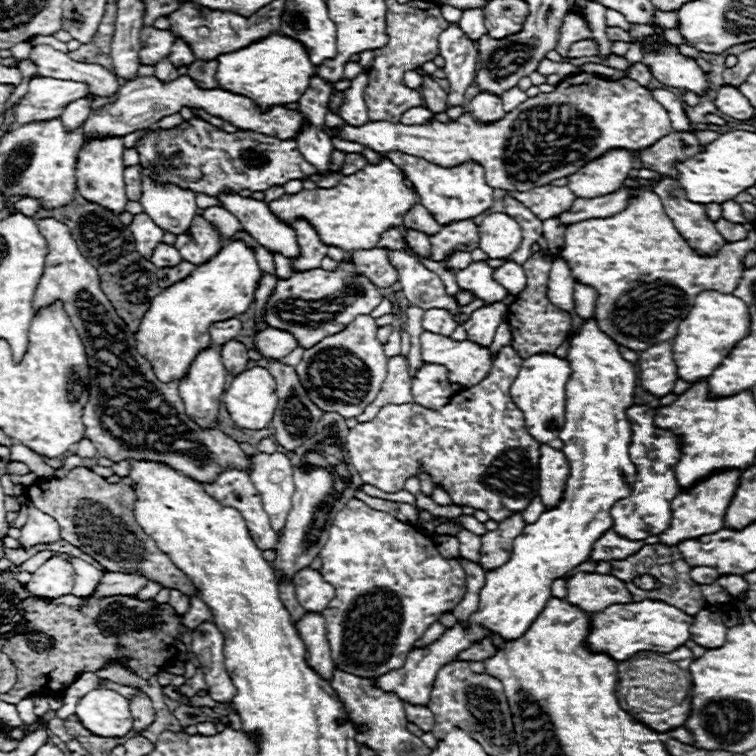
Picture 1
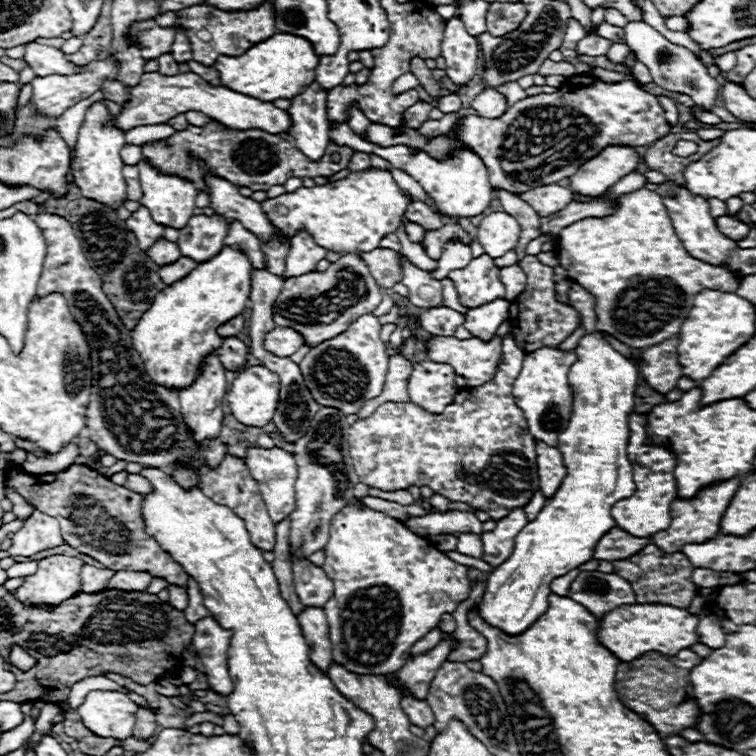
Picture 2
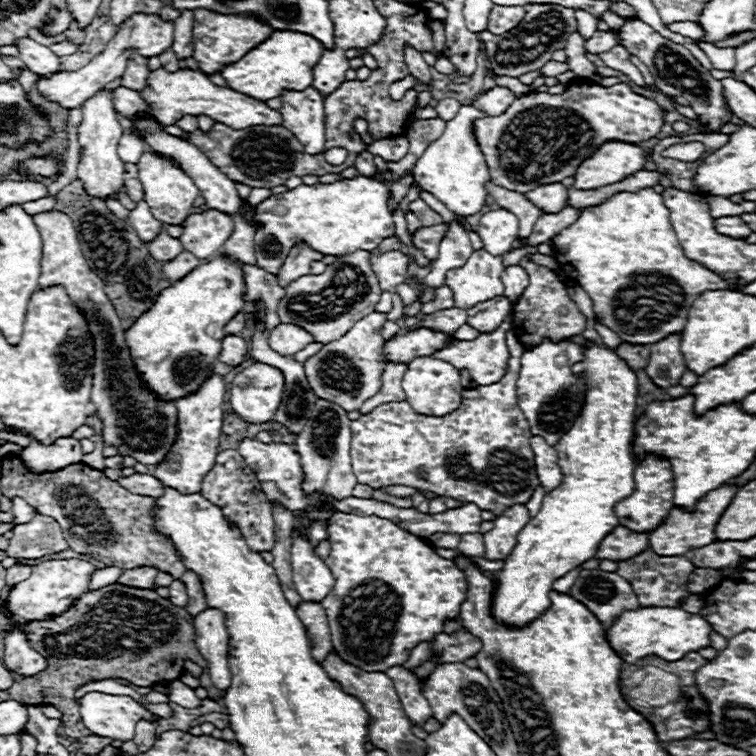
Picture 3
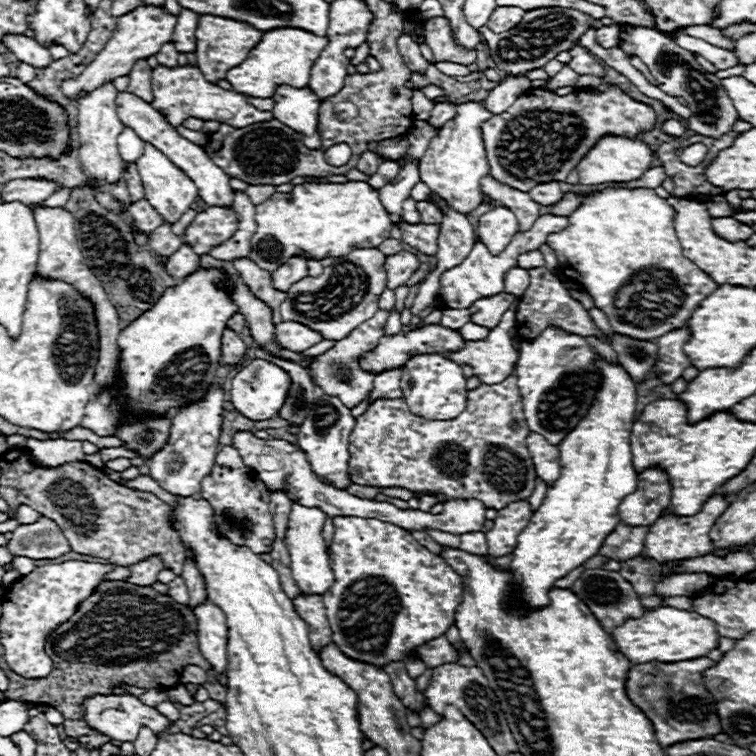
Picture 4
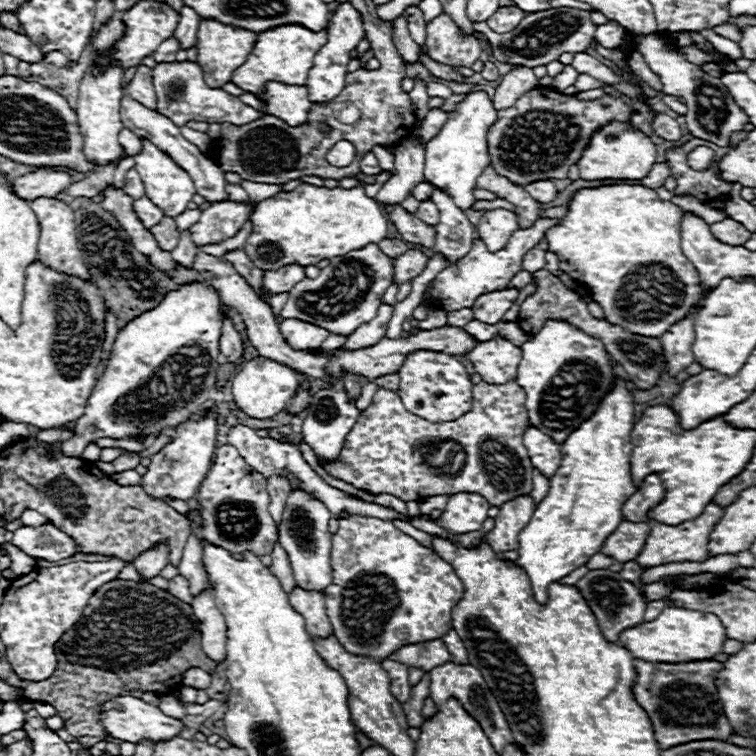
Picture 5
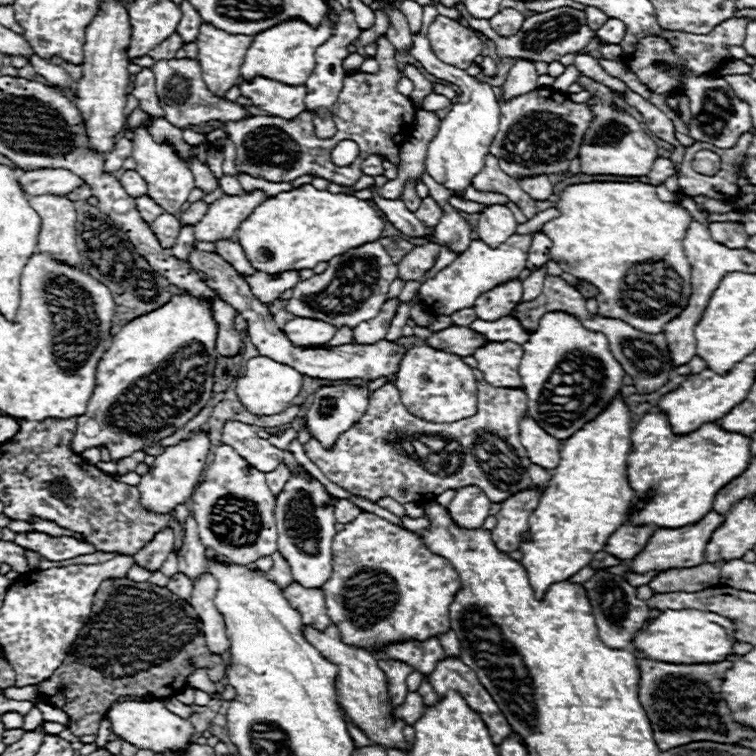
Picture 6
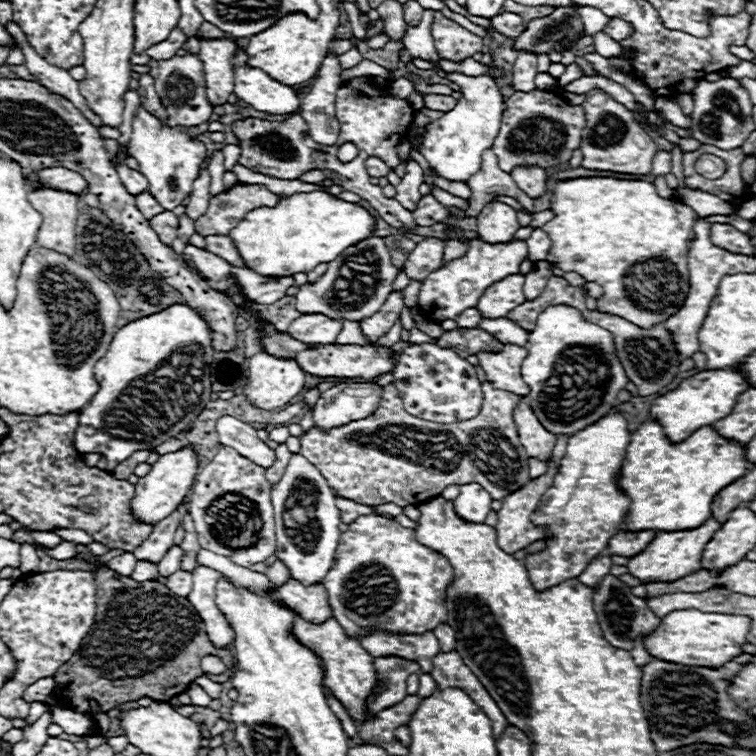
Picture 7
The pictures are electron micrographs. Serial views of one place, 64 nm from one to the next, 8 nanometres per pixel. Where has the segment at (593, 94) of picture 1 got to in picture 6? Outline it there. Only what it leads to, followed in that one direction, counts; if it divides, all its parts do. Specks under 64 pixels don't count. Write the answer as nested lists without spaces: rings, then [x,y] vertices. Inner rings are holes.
[[[536,88],[500,108],[500,126],[490,144],[490,154],[500,162],[500,170],[512,178],[532,178],[540,174],[566,174],[570,160],[578,158],[586,130],[594,120],[588,104],[572,102],[554,88]]]

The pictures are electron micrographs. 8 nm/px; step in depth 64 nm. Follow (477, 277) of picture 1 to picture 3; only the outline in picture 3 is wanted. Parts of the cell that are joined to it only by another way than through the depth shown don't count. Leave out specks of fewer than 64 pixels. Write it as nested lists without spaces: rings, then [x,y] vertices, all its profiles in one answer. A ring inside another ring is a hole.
[[[478,250],[468,258],[466,266],[446,274],[446,284],[454,292],[456,306],[468,310],[478,302],[504,294],[504,284],[500,280],[502,272],[502,256],[492,256],[486,250]]]

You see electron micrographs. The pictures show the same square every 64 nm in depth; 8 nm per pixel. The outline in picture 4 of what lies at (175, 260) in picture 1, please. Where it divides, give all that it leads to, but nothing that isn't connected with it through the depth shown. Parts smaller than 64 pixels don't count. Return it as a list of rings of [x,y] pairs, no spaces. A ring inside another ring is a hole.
[[[168,222],[158,226],[158,230],[154,230],[154,236],[150,236],[150,250],[156,256],[170,258],[176,250],[180,250],[180,246],[182,246],[182,238],[172,234]]]

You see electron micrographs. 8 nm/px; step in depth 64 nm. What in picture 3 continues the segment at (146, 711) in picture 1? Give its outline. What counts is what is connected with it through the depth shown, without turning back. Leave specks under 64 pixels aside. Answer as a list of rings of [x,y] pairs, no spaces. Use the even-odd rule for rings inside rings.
[[[140,720],[136,724],[134,742],[138,744],[140,752],[146,752],[156,742],[156,724],[154,722],[148,722],[148,720]]]

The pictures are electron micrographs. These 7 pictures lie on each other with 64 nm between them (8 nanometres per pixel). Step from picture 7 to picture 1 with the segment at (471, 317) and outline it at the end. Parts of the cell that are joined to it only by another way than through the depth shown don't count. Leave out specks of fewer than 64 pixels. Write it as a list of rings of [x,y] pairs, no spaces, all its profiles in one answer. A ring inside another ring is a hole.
[[[430,308],[430,310],[424,312],[424,318],[422,318],[422,328],[424,330],[430,330],[430,332],[442,334],[442,336],[450,336],[456,326],[458,324],[454,322],[452,314],[448,314],[446,310]]]

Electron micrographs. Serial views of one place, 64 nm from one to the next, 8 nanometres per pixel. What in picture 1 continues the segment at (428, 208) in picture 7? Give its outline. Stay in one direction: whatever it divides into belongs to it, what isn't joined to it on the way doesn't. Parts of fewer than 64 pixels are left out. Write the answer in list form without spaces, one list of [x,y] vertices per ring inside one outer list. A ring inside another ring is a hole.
[[[422,204],[414,206],[414,210],[408,210],[408,214],[404,218],[404,226],[412,228],[412,230],[420,230],[426,236],[436,234],[442,228],[442,226],[438,226],[438,222],[434,222],[434,218],[428,214],[428,210]]]

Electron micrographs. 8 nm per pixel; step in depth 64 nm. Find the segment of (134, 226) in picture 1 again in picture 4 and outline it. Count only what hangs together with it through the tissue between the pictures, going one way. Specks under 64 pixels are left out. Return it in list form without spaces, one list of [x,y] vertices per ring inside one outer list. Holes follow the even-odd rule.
[[[138,200],[128,208],[128,214],[134,218],[134,226],[138,232],[150,236],[164,220],[154,212],[154,208],[146,200]]]

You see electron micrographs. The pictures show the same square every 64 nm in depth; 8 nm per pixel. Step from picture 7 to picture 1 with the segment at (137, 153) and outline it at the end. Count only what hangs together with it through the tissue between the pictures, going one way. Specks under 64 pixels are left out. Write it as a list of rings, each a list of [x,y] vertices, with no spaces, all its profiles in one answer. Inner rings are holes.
[[[142,178],[144,212],[164,230],[172,234],[184,234],[196,216],[196,196],[190,190],[178,190],[178,186],[158,186],[152,178]]]

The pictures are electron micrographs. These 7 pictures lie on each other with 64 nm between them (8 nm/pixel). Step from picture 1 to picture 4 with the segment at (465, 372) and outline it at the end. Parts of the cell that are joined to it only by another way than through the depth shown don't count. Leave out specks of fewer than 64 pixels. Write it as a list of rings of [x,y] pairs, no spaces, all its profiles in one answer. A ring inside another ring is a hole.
[[[516,302],[514,306],[502,316],[502,322],[490,330],[484,340],[466,342],[458,352],[448,352],[446,358],[474,368],[474,376],[482,384],[498,384],[502,382],[514,368],[518,360],[518,352],[512,348],[508,332],[514,328],[516,318]]]

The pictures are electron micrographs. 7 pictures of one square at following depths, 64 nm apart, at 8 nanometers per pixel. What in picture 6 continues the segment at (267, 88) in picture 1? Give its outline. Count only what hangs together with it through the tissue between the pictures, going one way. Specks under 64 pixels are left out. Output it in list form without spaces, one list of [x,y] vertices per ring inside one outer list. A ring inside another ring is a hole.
[[[326,16],[322,20],[322,26],[318,26],[318,28],[312,28],[302,20],[290,20],[290,22],[282,22],[274,28],[268,28],[266,32],[260,32],[254,36],[254,42],[240,68],[240,78],[252,80],[256,76],[262,76],[262,78],[278,80],[282,84],[302,86],[316,66],[316,60],[314,60],[316,48],[322,46],[330,38],[330,34],[332,34],[330,16]]]

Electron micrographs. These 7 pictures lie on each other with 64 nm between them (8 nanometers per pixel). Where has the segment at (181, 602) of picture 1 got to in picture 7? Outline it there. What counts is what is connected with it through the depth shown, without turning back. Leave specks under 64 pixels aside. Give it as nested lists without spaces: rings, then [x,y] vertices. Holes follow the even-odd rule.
[[[178,570],[176,574],[168,576],[166,588],[172,590],[174,594],[186,598],[190,594],[190,590],[192,590],[192,574],[190,572],[184,572],[184,570]]]

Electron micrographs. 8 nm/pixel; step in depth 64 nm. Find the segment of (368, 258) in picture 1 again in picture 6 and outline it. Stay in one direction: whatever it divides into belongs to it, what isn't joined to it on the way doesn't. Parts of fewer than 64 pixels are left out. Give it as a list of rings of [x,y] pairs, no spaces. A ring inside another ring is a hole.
[[[426,242],[424,246],[412,248],[400,262],[398,262],[398,278],[400,280],[420,280],[424,272],[428,272],[436,260],[440,246],[436,242]]]

